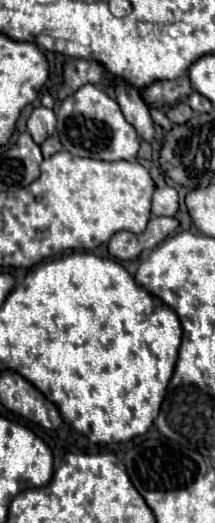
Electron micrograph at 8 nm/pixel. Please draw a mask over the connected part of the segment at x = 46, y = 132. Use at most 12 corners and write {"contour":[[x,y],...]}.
{"contour":[[37,107],[27,129],[35,143],[43,143],[55,133],[55,113]]}

